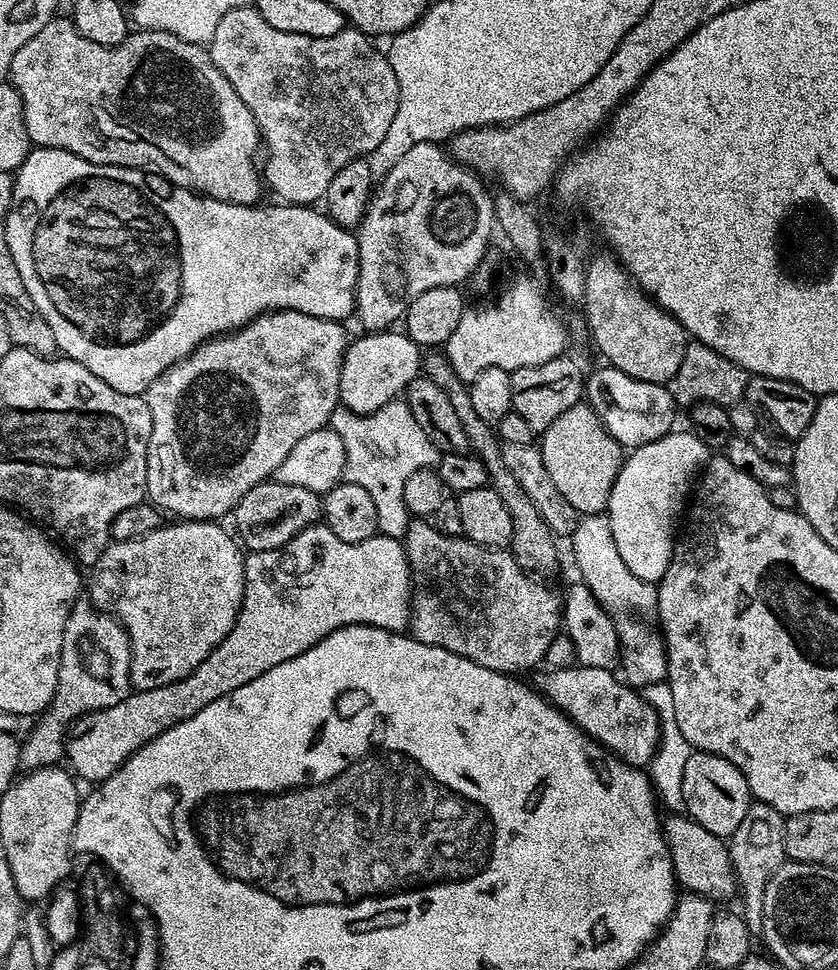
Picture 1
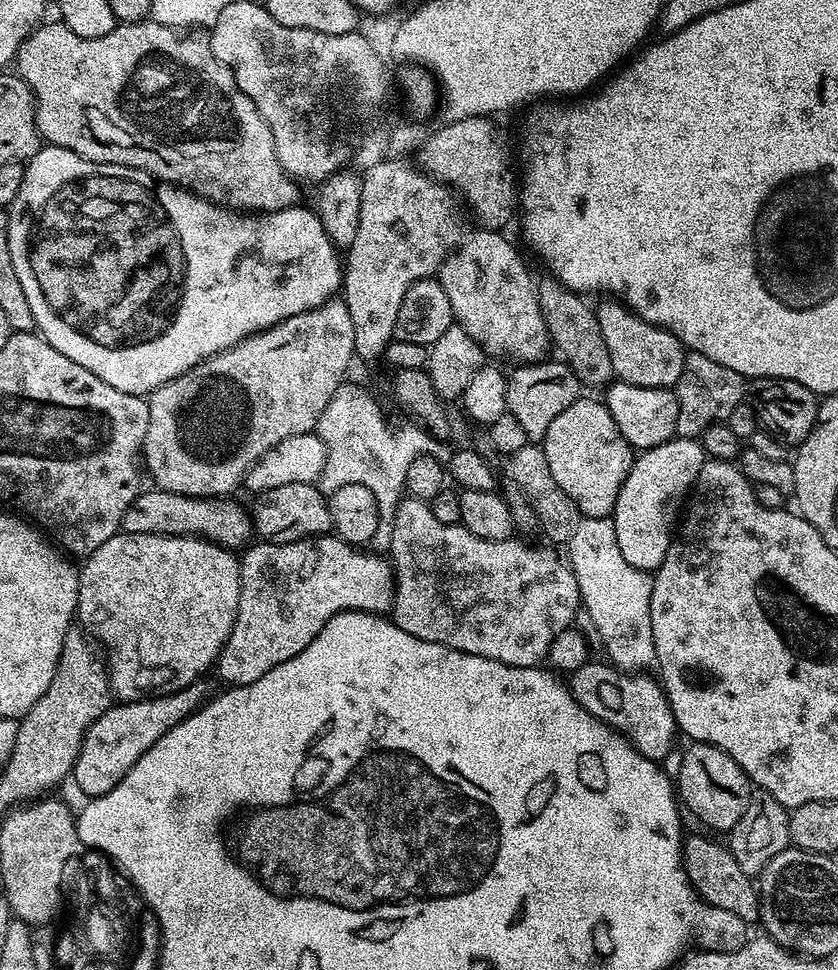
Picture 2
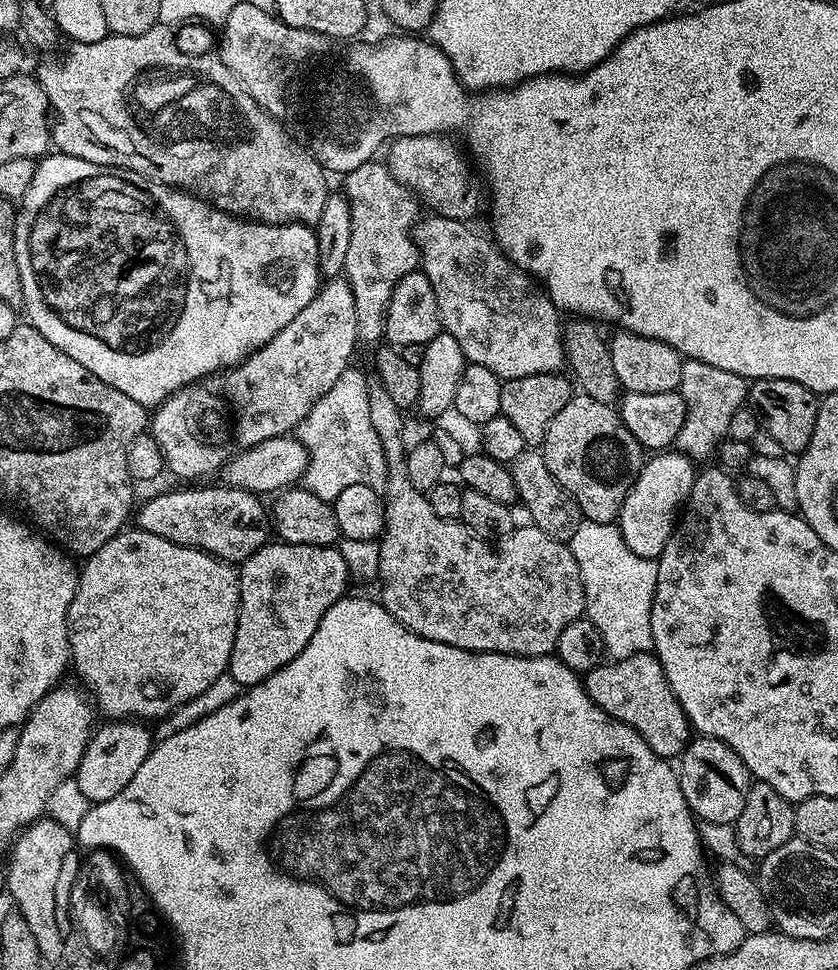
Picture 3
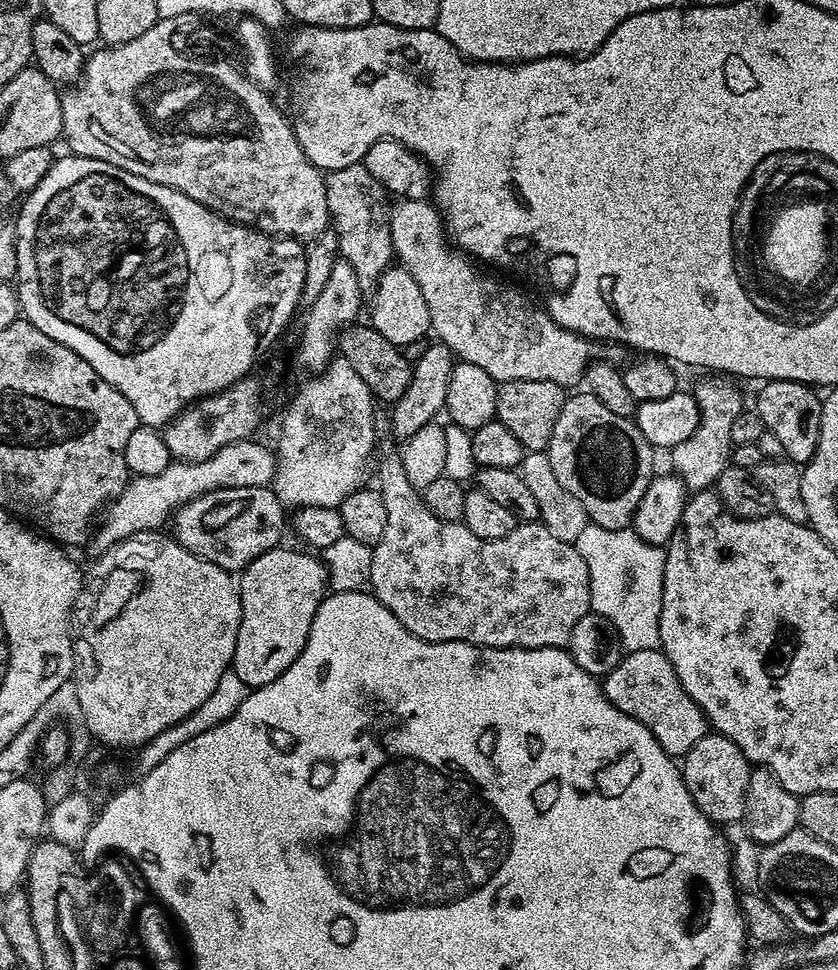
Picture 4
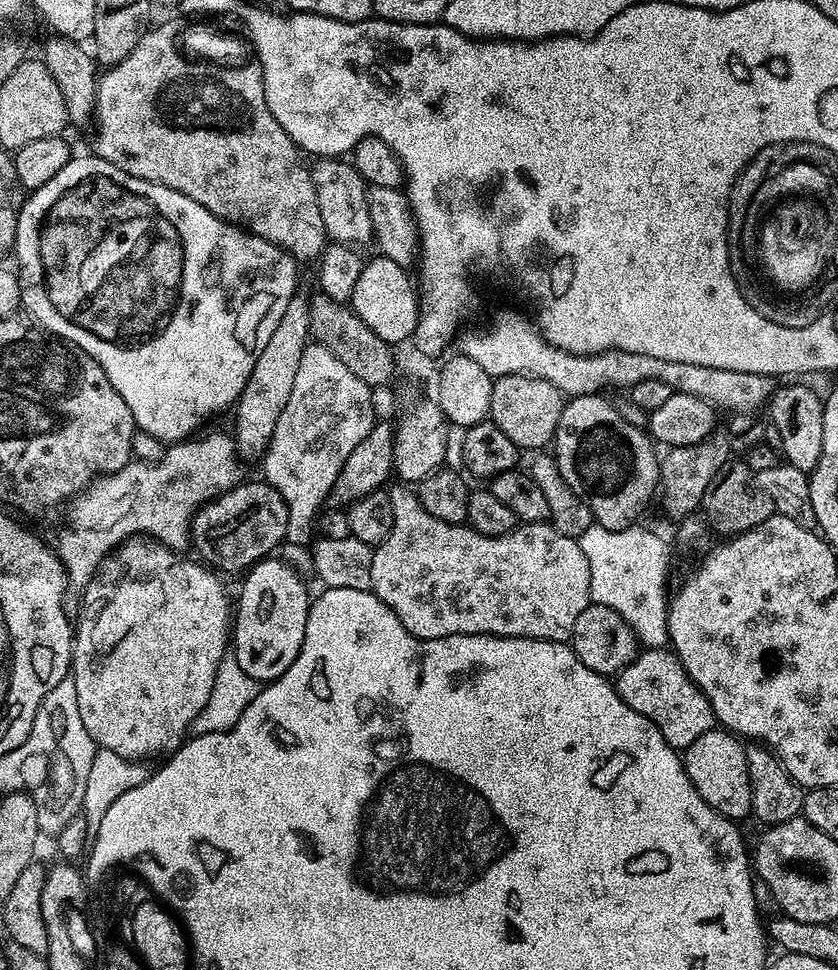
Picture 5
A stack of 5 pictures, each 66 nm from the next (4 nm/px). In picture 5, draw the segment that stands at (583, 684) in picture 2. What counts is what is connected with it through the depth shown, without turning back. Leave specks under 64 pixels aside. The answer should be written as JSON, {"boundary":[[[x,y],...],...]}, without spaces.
{"boundary":[[[667,647],[641,651],[636,660],[621,669],[614,680],[616,692],[632,710],[638,710],[658,730],[668,745],[677,750],[689,748],[702,734],[717,727],[718,721],[706,694],[690,678],[676,653]]]}

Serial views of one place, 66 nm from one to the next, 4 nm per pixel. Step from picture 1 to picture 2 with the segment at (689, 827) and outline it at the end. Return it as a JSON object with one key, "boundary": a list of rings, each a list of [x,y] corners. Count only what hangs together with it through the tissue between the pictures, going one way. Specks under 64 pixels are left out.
{"boundary":[[[693,833],[684,841],[684,868],[688,880],[701,896],[701,899],[715,908],[738,915],[744,923],[754,924],[759,921],[760,896],[753,877],[743,872],[738,861],[727,845],[722,845],[706,834]]]}

